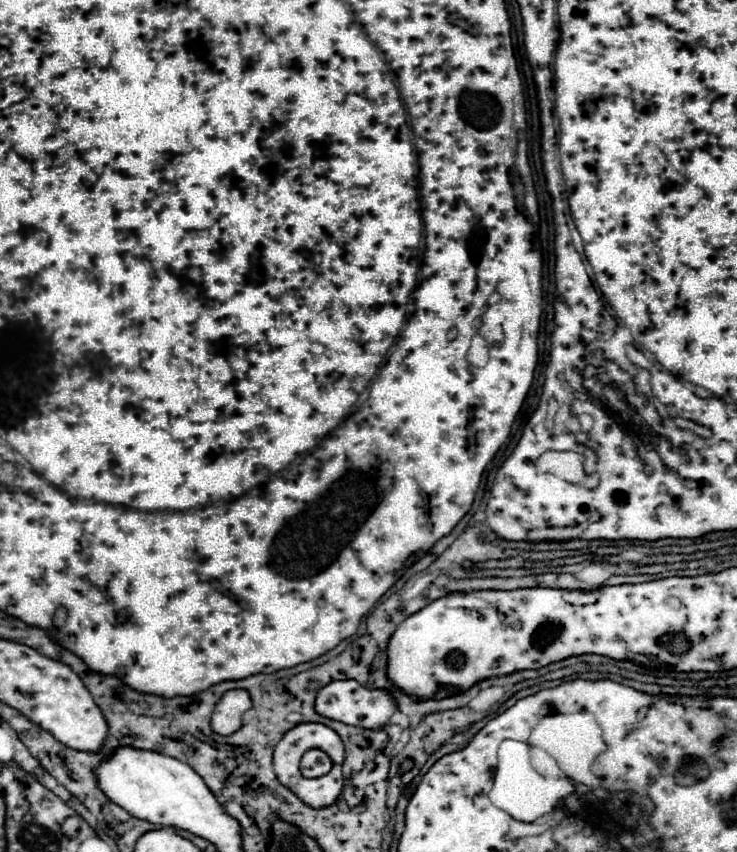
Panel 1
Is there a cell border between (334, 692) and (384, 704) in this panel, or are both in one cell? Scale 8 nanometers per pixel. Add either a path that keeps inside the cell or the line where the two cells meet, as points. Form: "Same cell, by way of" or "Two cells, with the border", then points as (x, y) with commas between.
Same cell, by way of (335, 690), (350, 706), (371, 710)

